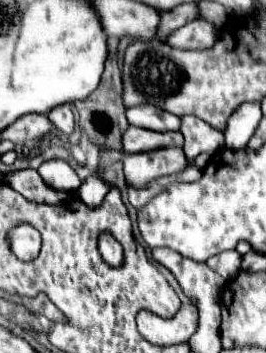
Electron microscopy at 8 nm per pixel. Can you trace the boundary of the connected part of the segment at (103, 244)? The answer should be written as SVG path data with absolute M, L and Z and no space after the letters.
M103 233L99 237L99 255L103 257L103 261L111 267L123 265L123 247L121 243L111 235L111 233Z

